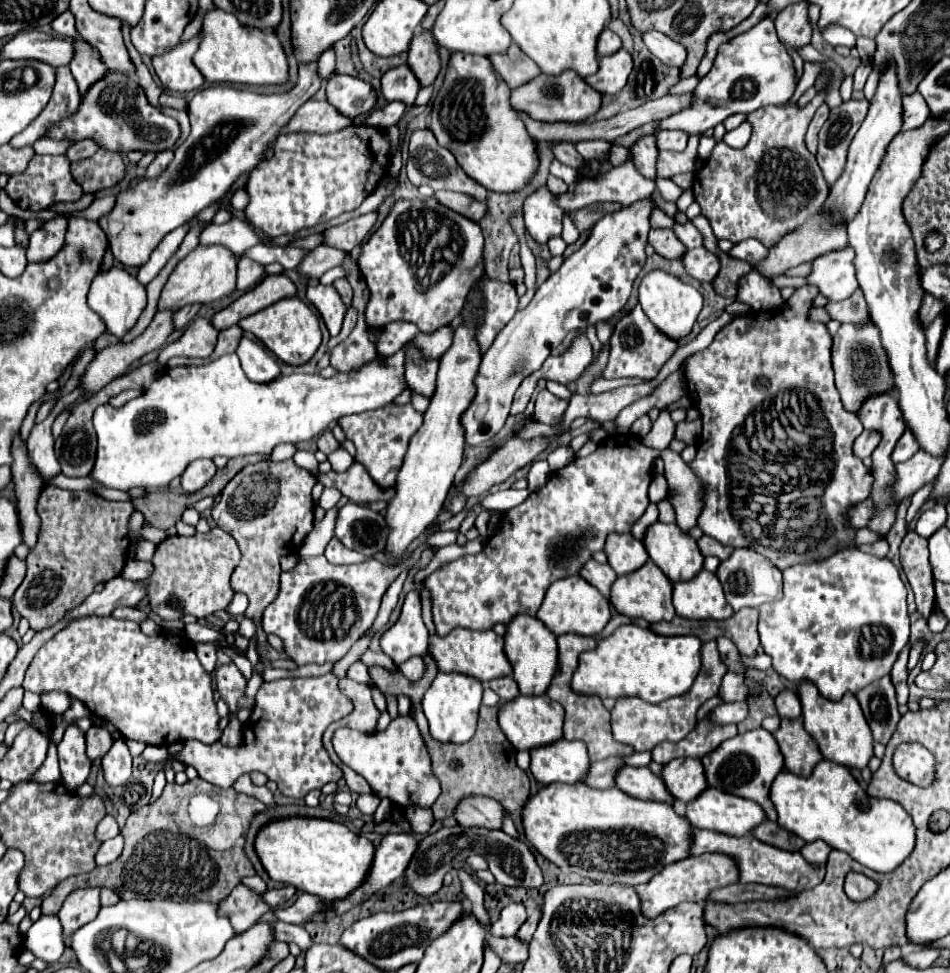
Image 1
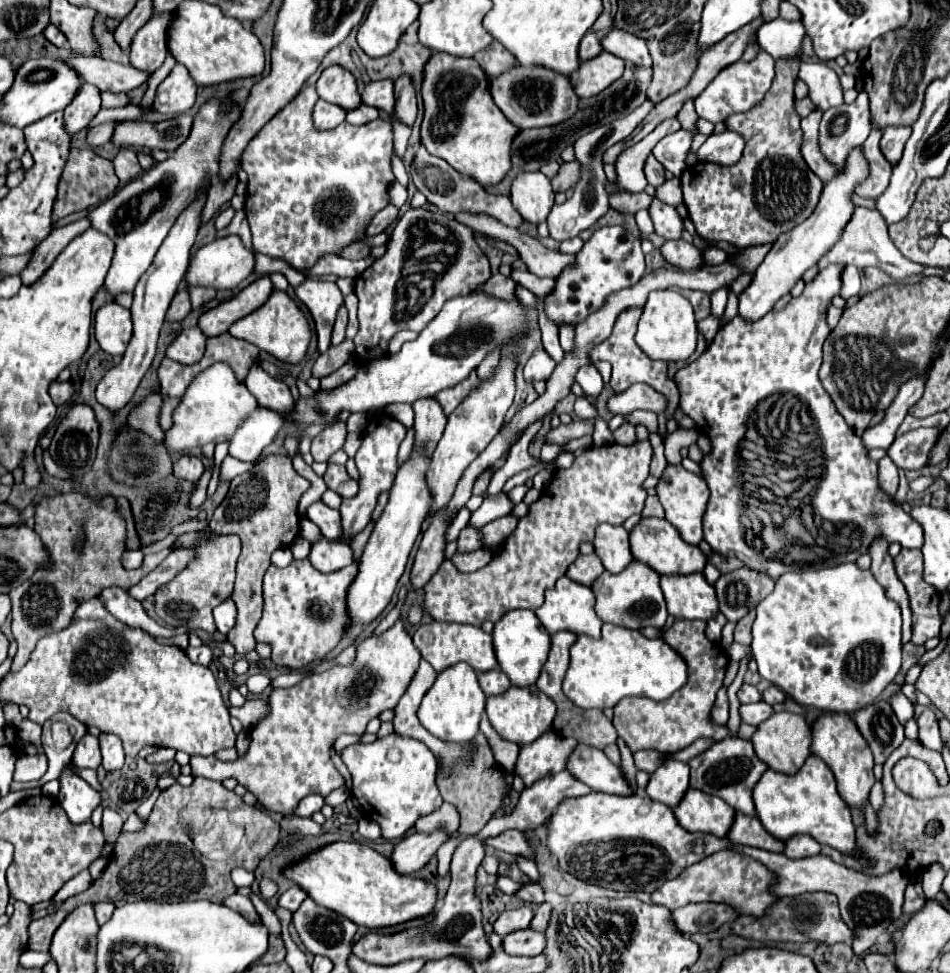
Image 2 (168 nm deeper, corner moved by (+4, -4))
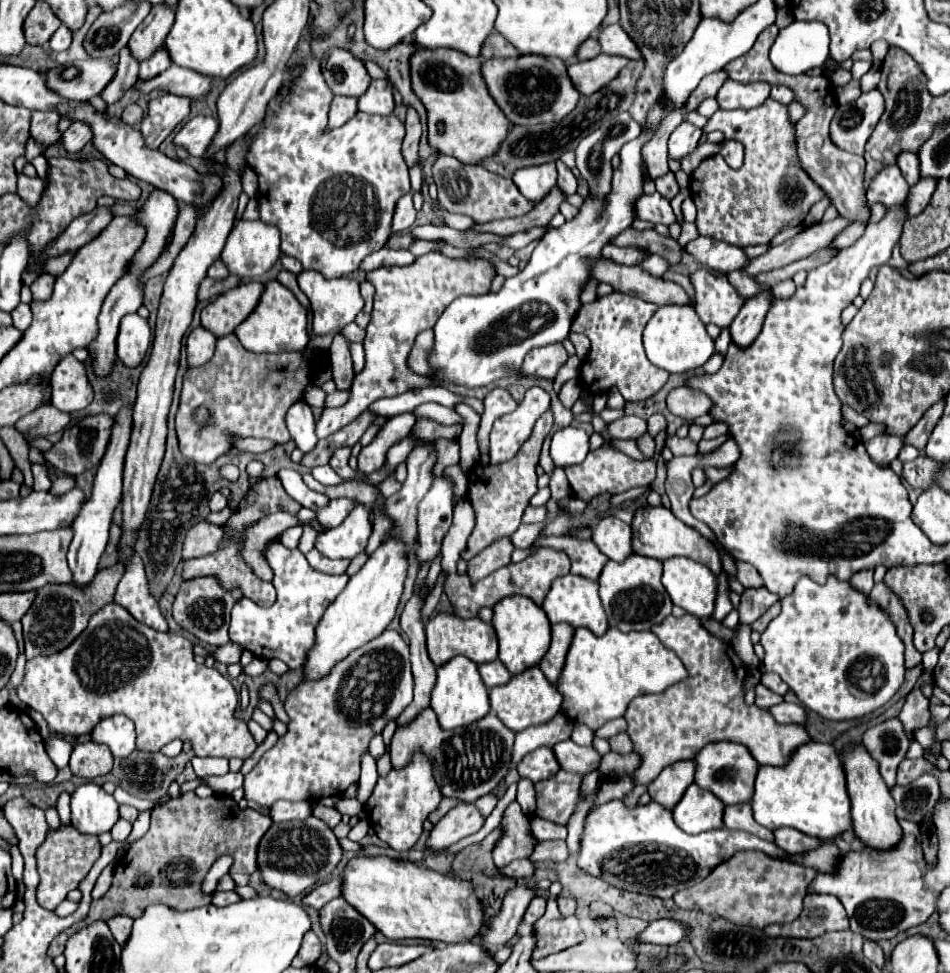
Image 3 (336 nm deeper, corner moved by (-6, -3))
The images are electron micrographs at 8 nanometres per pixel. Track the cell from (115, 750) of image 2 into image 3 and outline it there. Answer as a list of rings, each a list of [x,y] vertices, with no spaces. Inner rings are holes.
[[[121,714],[105,718],[93,728],[91,734],[93,742],[107,744],[115,758],[127,758],[135,750],[135,726]]]

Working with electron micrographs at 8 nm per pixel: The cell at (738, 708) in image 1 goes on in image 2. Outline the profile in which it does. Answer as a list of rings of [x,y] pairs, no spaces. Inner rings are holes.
[[[759,701],[759,703],[751,703],[751,705],[741,705],[739,713],[741,713],[741,721],[745,721],[749,725],[759,725],[759,723],[767,721],[775,711],[769,703]]]

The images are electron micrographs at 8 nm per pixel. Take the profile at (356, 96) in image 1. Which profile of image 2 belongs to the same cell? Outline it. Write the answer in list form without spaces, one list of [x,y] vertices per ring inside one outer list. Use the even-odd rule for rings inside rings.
[[[341,65],[327,67],[317,81],[317,95],[327,103],[335,103],[345,111],[361,105],[355,77]]]

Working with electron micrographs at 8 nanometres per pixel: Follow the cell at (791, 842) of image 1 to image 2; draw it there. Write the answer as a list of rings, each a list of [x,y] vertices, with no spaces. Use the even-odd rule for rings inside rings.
[[[741,811],[735,813],[735,823],[731,825],[731,831],[727,833],[727,837],[733,839],[735,843],[767,849],[767,851],[773,851],[773,853],[783,851],[781,839],[769,835],[755,815],[743,815]]]

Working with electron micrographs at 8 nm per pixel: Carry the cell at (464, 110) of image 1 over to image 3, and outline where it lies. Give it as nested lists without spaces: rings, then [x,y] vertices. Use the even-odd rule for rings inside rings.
[[[419,50],[411,58],[411,82],[415,94],[427,108],[429,146],[439,154],[453,156],[463,164],[479,164],[495,156],[511,132],[511,122],[491,98],[483,74],[481,60],[459,50]]]

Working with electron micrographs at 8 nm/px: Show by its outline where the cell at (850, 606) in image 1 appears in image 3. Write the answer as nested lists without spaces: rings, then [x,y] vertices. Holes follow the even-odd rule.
[[[831,574],[825,584],[817,584],[809,576],[801,576],[793,592],[783,596],[779,602],[779,616],[775,616],[761,634],[761,646],[765,648],[763,666],[767,672],[779,674],[805,708],[827,720],[861,718],[885,706],[901,688],[905,680],[905,644],[897,636],[897,628],[889,614],[885,614],[885,610],[867,594],[853,588],[849,580],[837,580]]]

